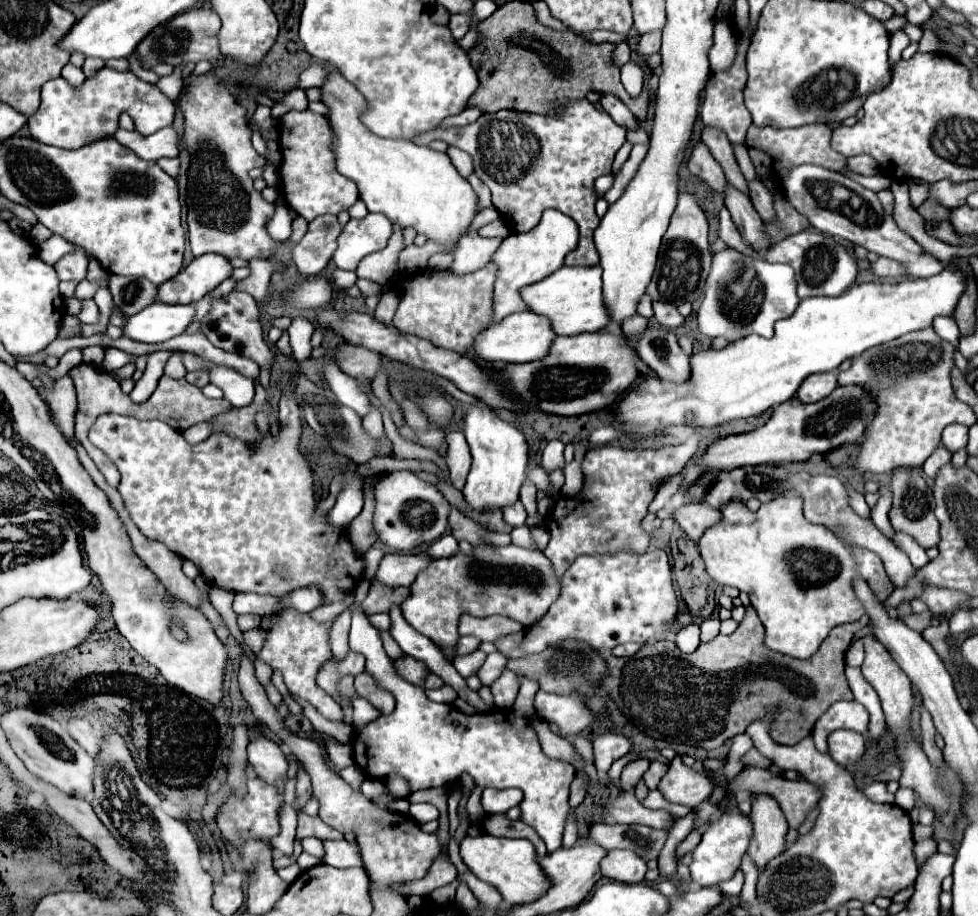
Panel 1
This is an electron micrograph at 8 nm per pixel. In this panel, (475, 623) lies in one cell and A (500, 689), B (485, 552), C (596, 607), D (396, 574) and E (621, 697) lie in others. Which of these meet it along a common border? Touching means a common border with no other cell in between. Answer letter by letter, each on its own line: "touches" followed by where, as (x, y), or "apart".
A: apart
B: touches (486, 616)
C: touches (509, 634)
D: apart
E: apart

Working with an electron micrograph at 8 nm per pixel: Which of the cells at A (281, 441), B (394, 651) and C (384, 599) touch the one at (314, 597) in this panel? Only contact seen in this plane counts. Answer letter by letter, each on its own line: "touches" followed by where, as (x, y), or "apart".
A: touches (309, 586)
B: apart
C: apart

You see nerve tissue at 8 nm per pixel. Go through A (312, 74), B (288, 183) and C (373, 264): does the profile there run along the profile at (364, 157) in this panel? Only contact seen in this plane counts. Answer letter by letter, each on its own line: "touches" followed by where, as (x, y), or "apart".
A: touches (323, 69)
B: touches (334, 159)
C: touches (398, 225)

